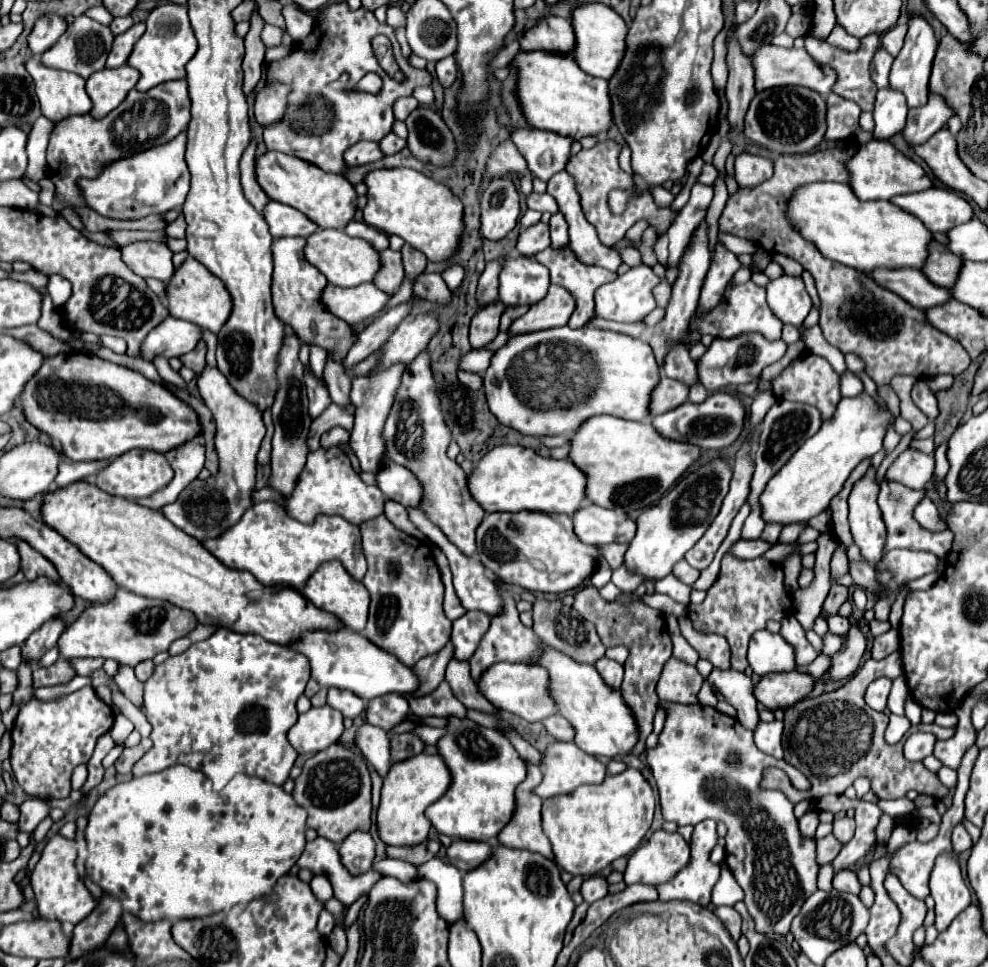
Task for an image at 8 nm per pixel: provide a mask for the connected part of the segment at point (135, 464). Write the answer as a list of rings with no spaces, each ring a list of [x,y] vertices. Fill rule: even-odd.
[[[131,449],[123,453],[121,457],[113,459],[103,471],[99,471],[95,475],[95,485],[109,495],[117,495],[125,499],[139,499],[139,497],[149,497],[151,493],[163,489],[163,485],[167,485],[171,477],[173,477],[171,465],[167,465],[165,455],[155,453],[155,451],[145,451],[145,449]]]

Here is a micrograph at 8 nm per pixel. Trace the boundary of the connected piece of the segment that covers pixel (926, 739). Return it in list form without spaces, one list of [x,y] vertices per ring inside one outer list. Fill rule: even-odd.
[[[915,732],[911,734],[905,742],[905,757],[909,761],[923,761],[927,755],[933,753],[935,737],[925,732]]]

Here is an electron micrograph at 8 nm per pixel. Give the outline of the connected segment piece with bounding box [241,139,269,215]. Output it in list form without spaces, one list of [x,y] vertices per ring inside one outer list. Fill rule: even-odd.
[[[255,139],[251,141],[251,145],[241,157],[241,187],[243,187],[245,199],[263,215],[269,203],[269,197],[265,197],[263,189],[255,181]]]

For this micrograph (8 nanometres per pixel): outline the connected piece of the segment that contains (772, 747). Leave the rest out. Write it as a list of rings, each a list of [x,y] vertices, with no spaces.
[[[759,721],[755,731],[755,745],[767,753],[773,755],[777,759],[783,759],[783,745],[781,745],[781,735],[783,735],[783,721],[771,721],[771,723],[763,723]]]

